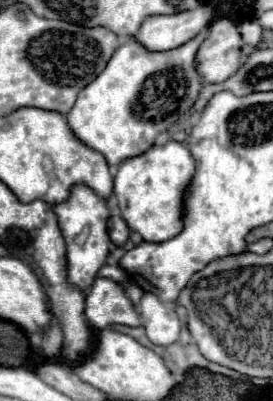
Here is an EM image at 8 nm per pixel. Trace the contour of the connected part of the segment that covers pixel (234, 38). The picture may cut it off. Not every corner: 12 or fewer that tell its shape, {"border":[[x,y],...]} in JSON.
{"border":[[234,21],[210,25],[198,49],[198,73],[222,83],[244,63]]}

